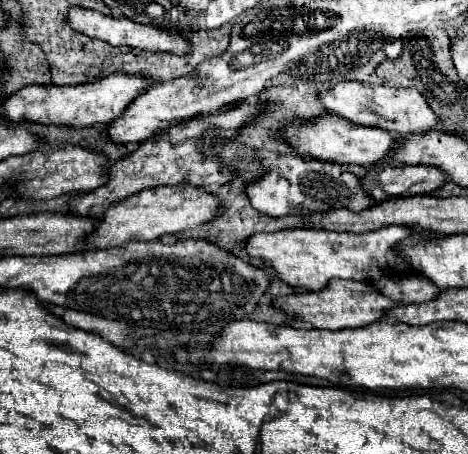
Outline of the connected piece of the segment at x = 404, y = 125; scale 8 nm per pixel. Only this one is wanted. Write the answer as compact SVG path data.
M359 80L339 82L335 88L321 90L319 100L323 108L331 114L337 114L349 122L357 122L361 126L377 126L391 134L409 134L409 132L427 132L437 128L439 118L427 106L425 98L413 88L391 88L383 84L367 84Z

